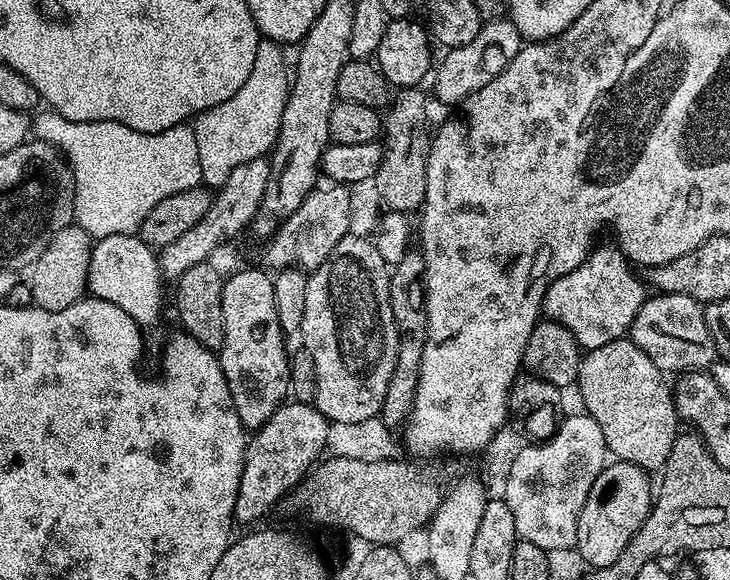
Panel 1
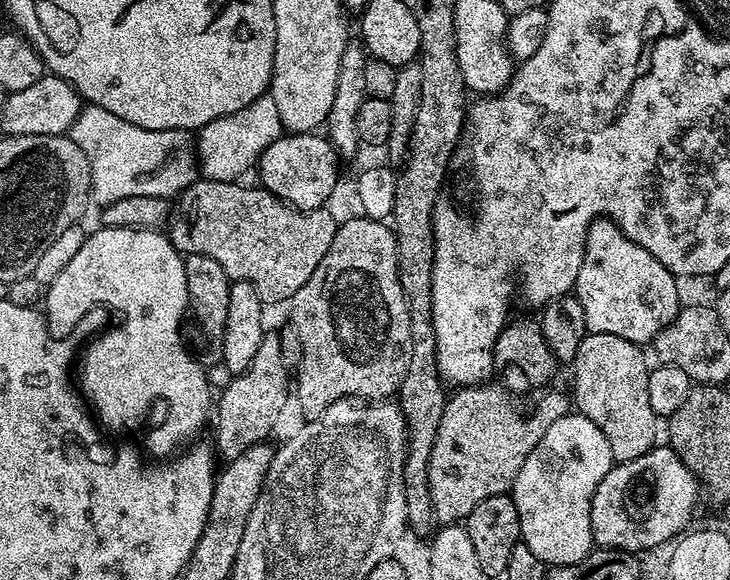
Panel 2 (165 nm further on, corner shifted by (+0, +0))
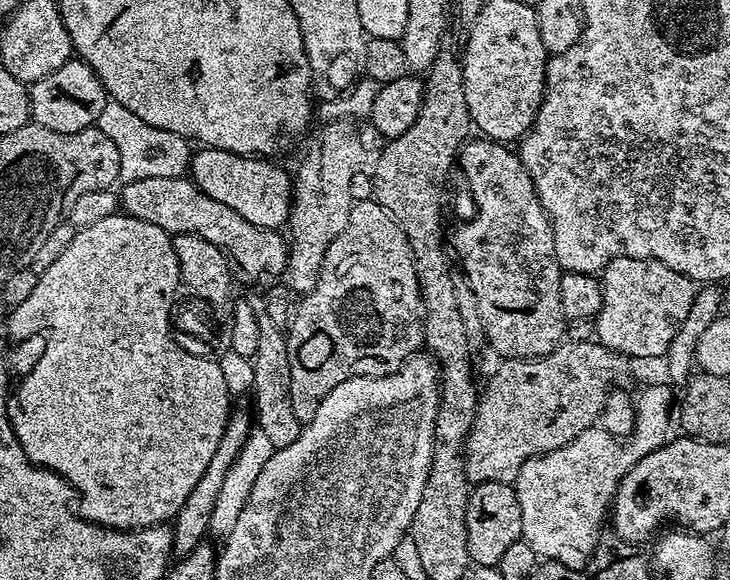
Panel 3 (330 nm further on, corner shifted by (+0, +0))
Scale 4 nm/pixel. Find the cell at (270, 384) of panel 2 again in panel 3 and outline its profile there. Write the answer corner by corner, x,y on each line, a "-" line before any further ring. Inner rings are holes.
236,410
229,415
228,425
222,434
222,442
218,442
218,450
214,450
210,466
206,466
202,478
198,478
198,486
194,486
194,490
190,490
190,494
186,497
186,502
182,502
182,510
178,510
176,519
171,525
172,550
177,557
187,556
190,550
197,548
209,535
210,518
214,514
214,505
218,502
218,493
222,491
222,482
225,481
230,466
234,466
234,458
238,458
242,446
246,446
246,438
252,431
254,420
249,413
247,416
246,413

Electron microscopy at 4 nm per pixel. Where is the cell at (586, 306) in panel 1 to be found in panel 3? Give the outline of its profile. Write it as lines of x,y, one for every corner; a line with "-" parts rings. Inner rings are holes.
614,258
604,267
599,281
602,310
594,321
595,339
625,358
663,357
670,342
674,342
674,334
678,334
678,326
682,326
686,314
690,314
697,285
689,276
670,270
661,260
638,258

